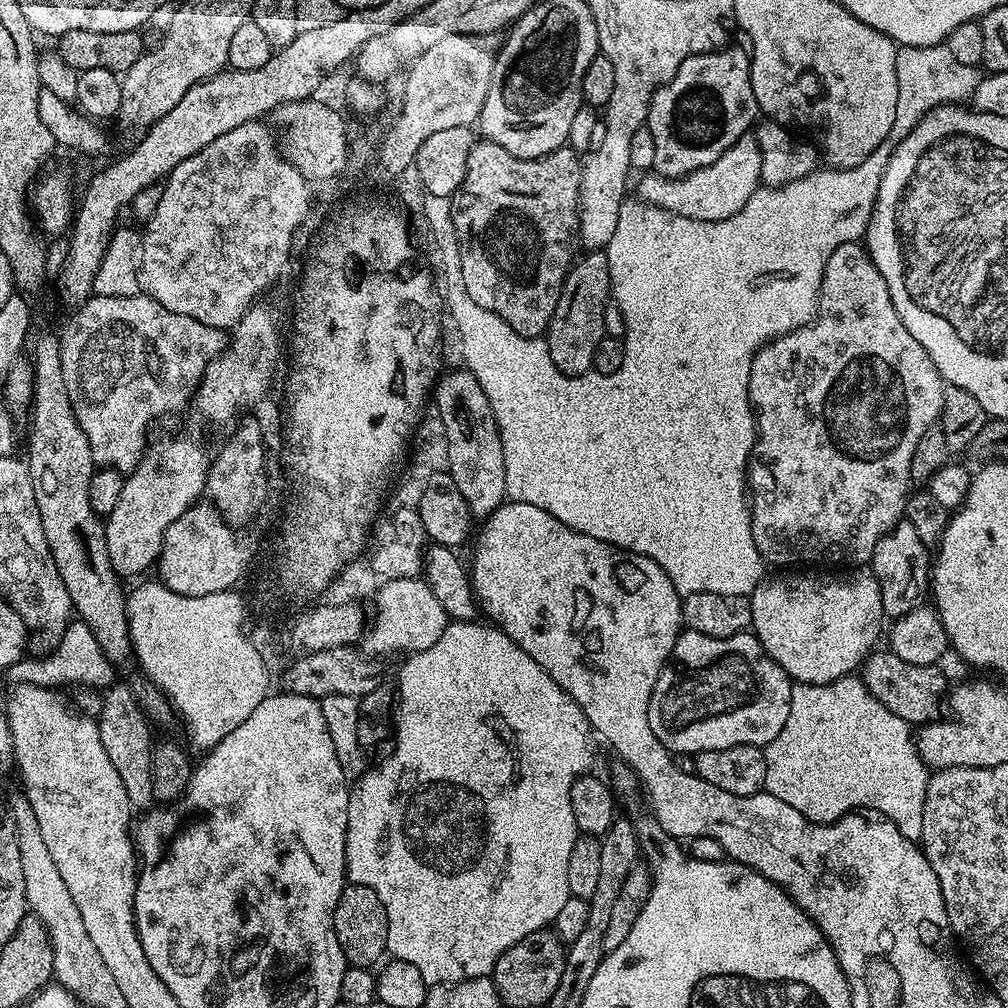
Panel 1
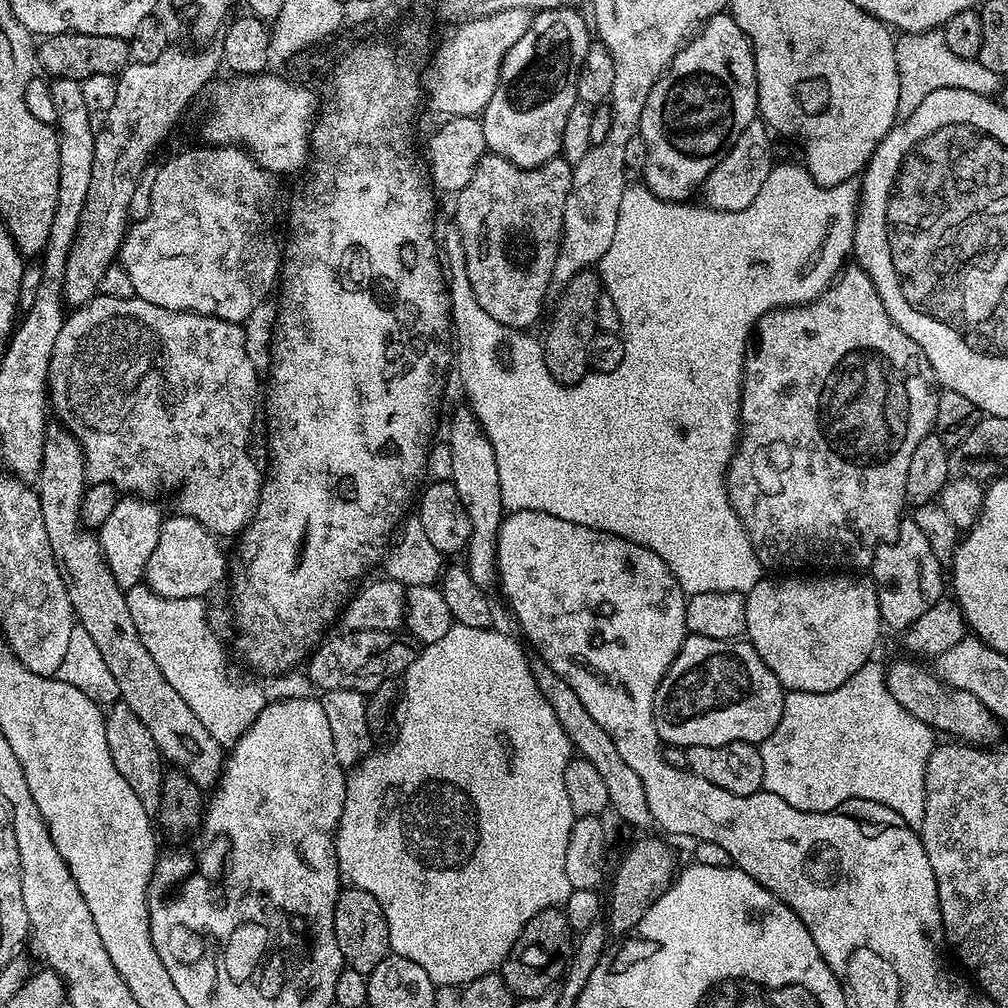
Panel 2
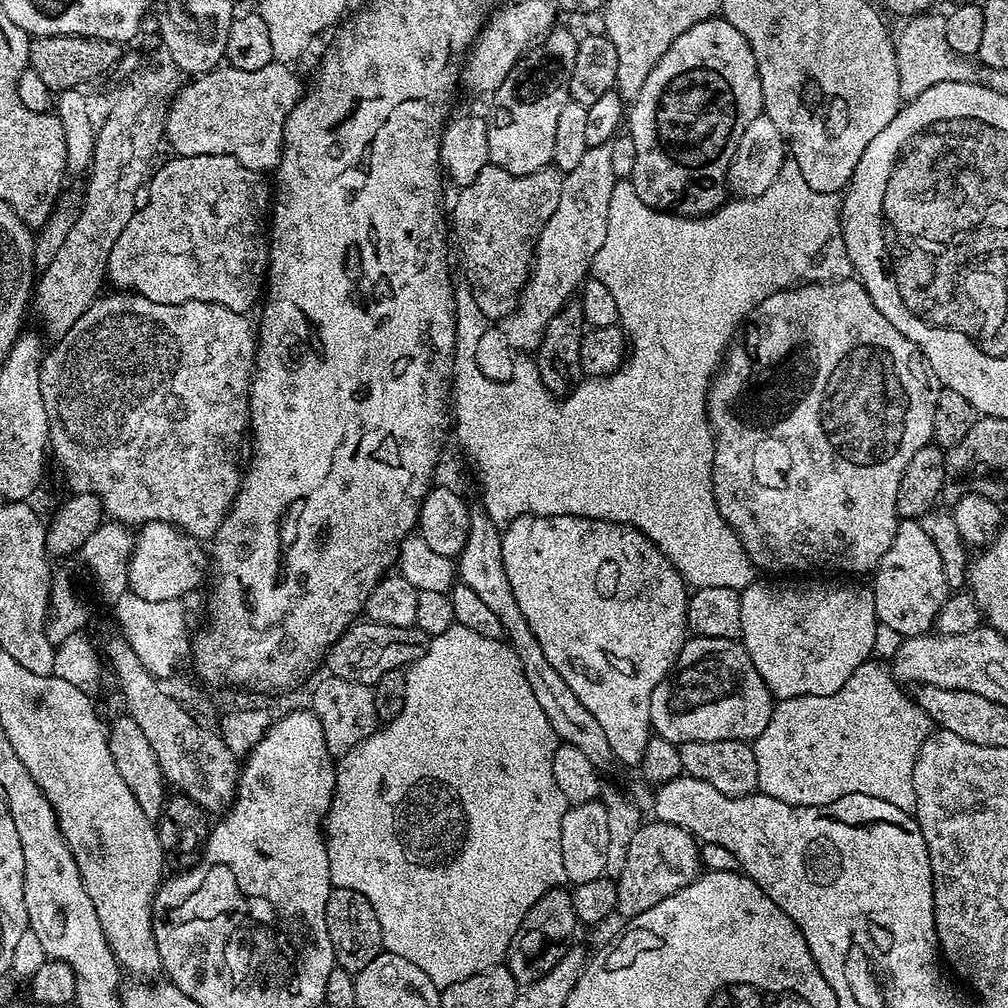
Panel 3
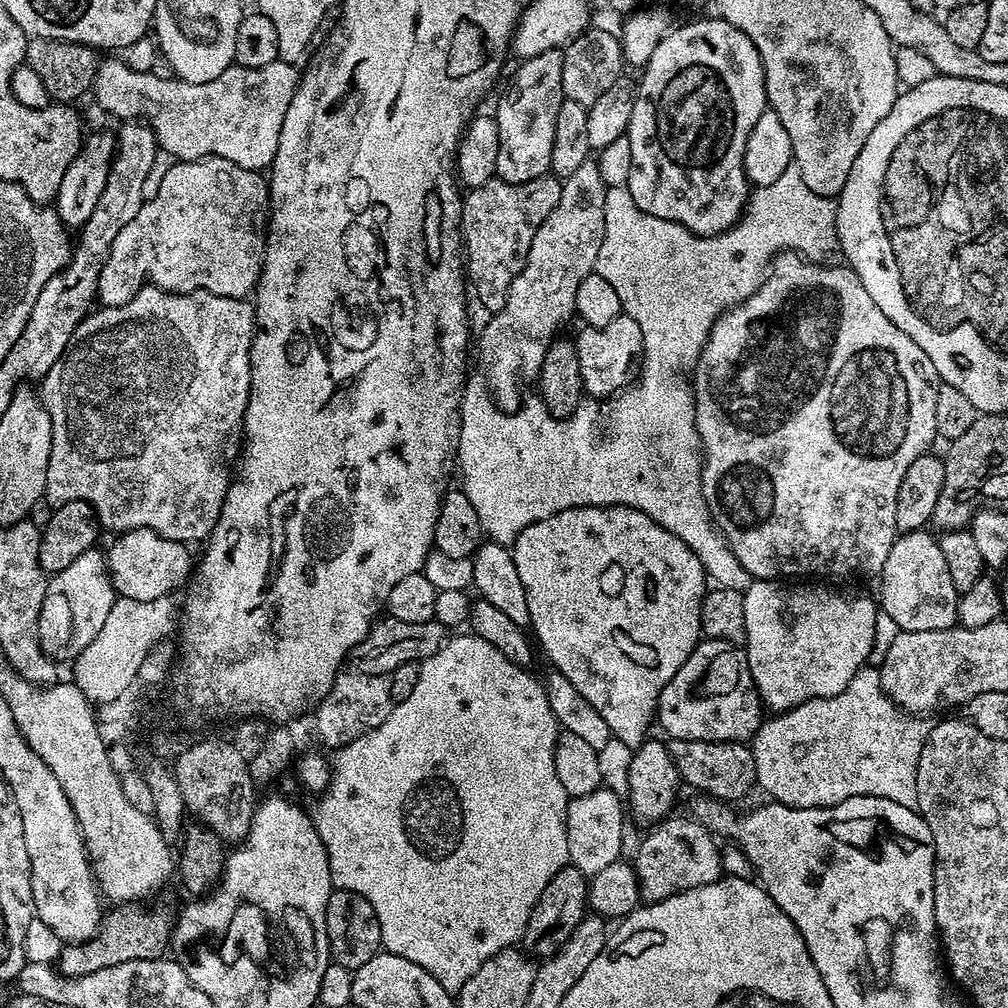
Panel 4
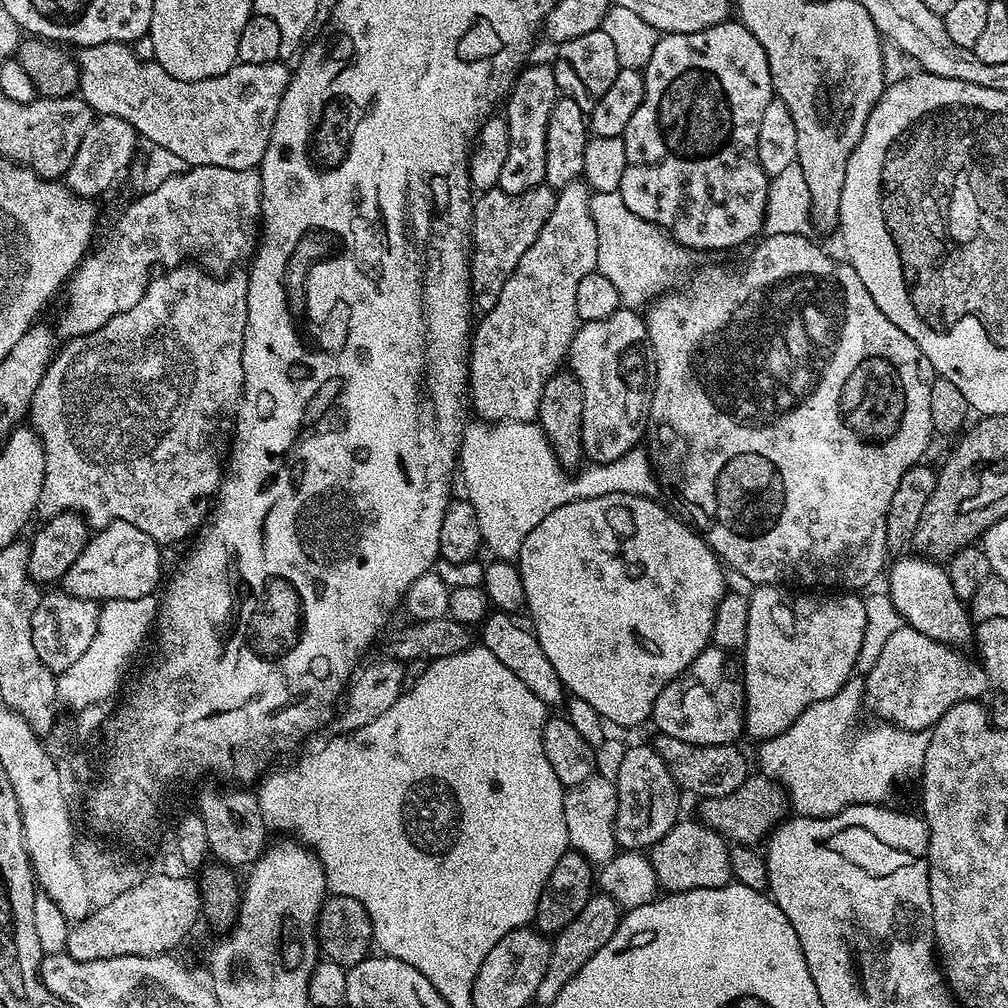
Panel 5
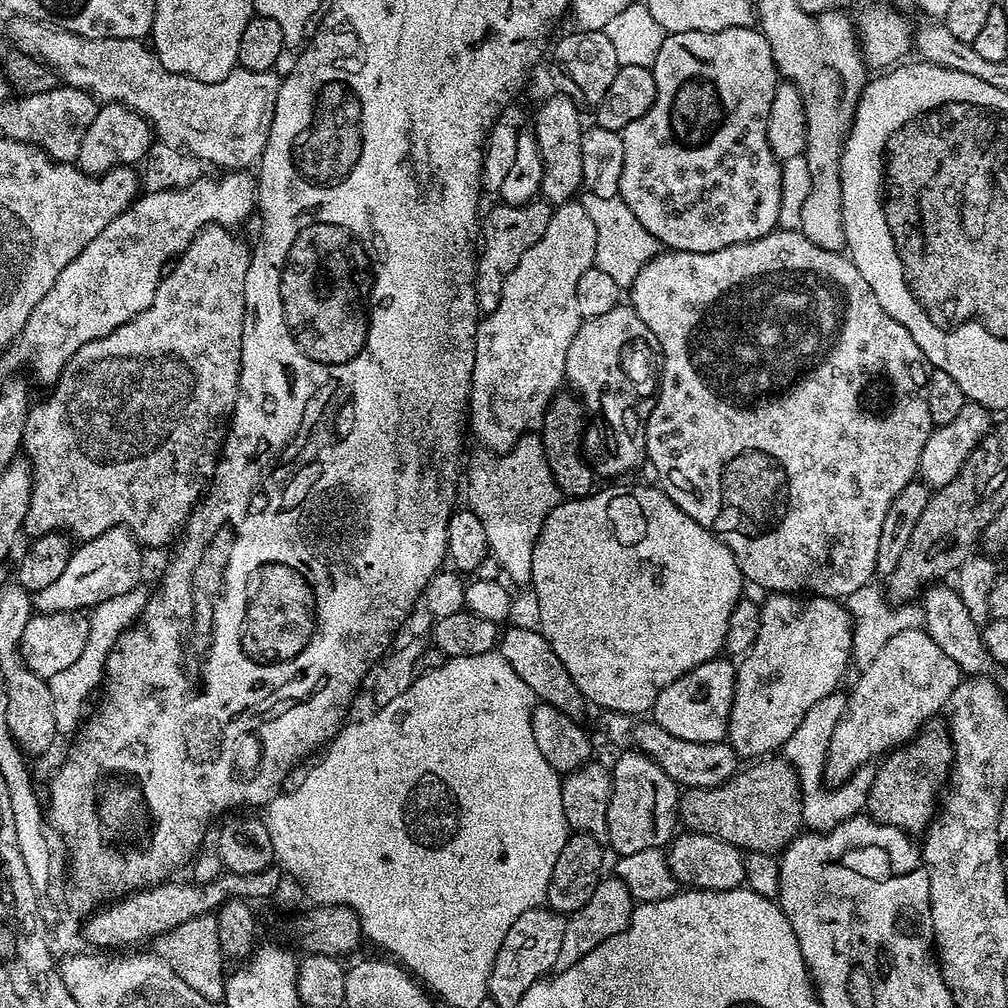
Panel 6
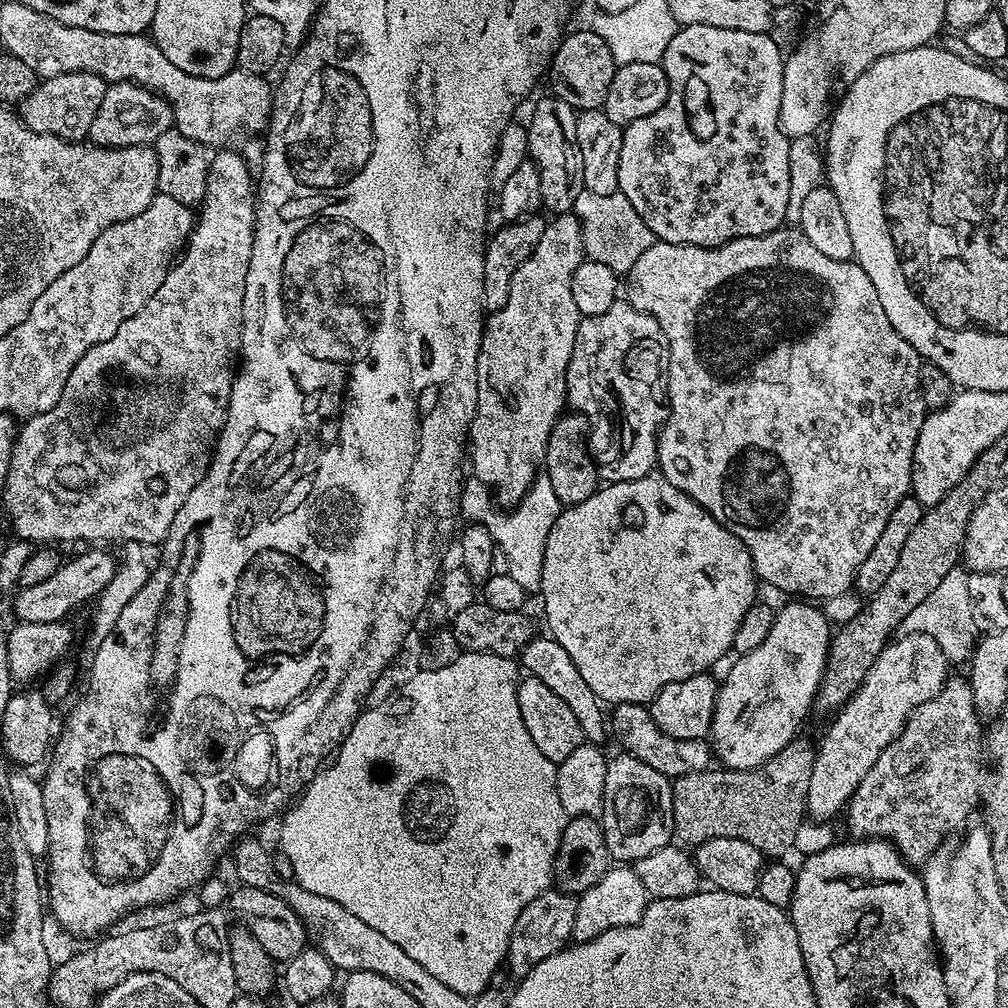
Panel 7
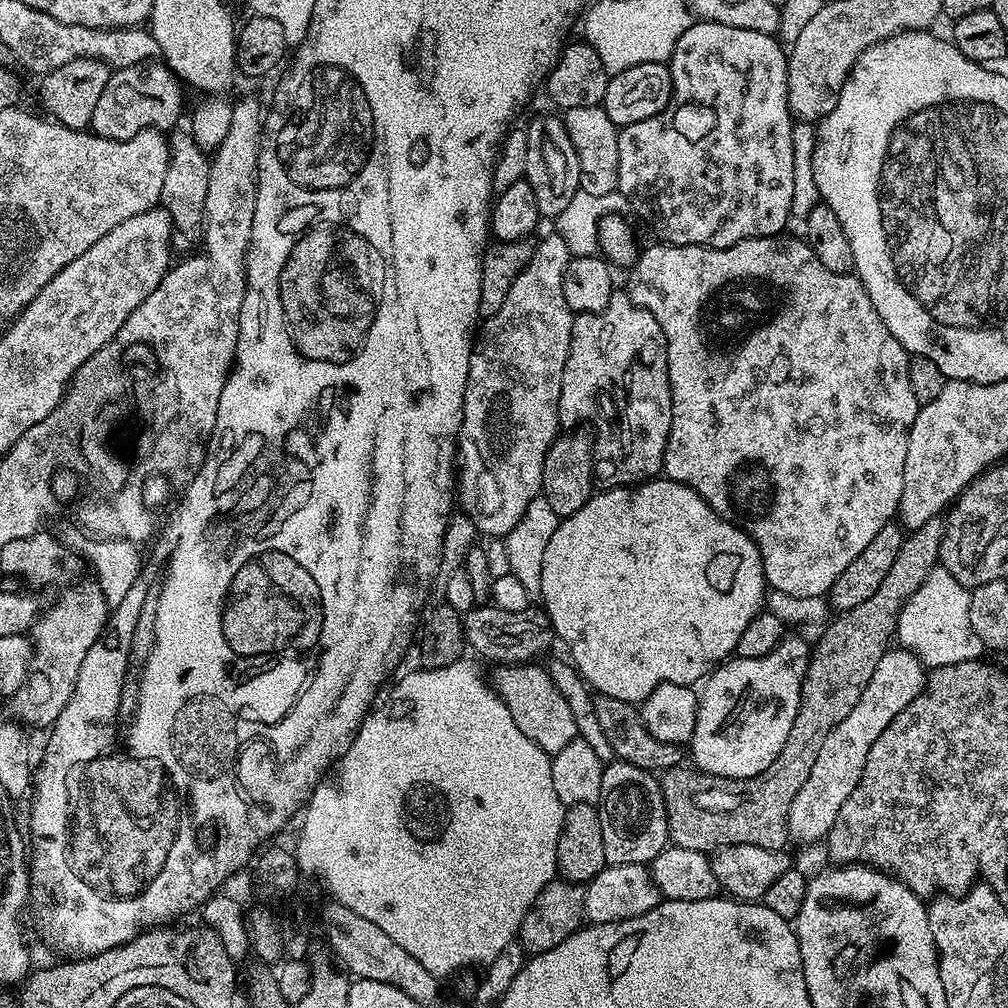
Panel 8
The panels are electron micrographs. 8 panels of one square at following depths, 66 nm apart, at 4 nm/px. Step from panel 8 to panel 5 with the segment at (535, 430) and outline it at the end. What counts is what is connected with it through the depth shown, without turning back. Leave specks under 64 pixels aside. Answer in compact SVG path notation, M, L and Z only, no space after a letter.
M578 179L556 192L554 210L550 210L546 226L542 226L538 238L534 238L534 246L522 254L522 262L518 262L514 274L506 278L494 310L483 313L475 325L468 357L468 386L471 411L473 408L481 421L536 420L542 386L565 363L578 327L578 282L596 271L597 262L598 226L594 226L594 214L590 212L590 189L583 179Z

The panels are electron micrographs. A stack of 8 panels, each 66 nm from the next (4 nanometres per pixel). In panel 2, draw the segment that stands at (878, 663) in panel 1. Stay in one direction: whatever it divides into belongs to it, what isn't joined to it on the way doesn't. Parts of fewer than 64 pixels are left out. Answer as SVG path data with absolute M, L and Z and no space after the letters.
M896 660L886 668L886 679L890 694L898 698L918 722L926 722L937 733L949 732L949 737L973 746L992 746L1000 736L1001 721L974 694L966 690L951 688L939 676L928 672L920 664L911 664L908 660Z

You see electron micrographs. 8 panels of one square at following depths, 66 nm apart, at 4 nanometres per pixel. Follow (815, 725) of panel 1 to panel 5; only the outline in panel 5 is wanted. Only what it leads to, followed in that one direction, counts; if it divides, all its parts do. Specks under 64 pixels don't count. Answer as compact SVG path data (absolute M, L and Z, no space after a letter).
M849 678L834 694L825 700L814 702L796 721L782 734L763 741L760 748L760 764L763 775L772 777L788 793L791 811L797 816L833 816L843 808L855 804L879 804L887 801L892 787L903 776L912 771L923 769L926 758L926 746L930 746L931 731L906 730L896 724L887 722L872 722L869 728L859 732L856 723L860 720L860 708L865 707L864 681L860 678Z

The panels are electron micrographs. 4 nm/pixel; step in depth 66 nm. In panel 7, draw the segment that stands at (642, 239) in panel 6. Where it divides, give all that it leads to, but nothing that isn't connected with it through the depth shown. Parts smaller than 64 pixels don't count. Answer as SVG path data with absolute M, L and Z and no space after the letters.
M587 190L578 194L574 215L580 219L585 257L610 266L610 270L617 274L629 272L634 262L638 262L638 257L650 250L652 244L657 243L656 235L652 233L650 226L646 226L646 222L638 218L638 210L630 206L628 199L619 190L609 196Z

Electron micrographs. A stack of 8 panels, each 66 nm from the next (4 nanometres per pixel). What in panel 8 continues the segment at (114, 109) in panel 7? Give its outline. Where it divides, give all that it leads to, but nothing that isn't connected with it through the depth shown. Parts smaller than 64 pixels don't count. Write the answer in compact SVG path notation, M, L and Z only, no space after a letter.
M160 62L135 68L117 68L107 80L94 114L91 115L90 128L97 135L111 140L126 141L143 129L155 128L169 131L179 125L184 106L183 85L171 68Z

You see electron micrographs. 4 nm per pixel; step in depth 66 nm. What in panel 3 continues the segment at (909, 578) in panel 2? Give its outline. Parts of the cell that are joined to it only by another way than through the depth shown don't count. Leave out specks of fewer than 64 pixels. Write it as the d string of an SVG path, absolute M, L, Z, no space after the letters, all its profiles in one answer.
M919 519L897 523L894 542L890 550L886 550L871 580L877 621L897 632L900 638L931 633L950 595L946 574L942 571L942 558L934 541L926 535L926 530L922 530Z

